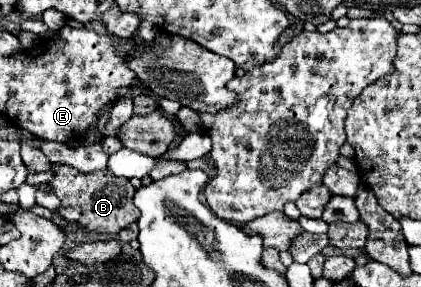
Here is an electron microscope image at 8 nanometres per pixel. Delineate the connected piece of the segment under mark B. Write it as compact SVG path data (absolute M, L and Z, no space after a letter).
M52 164L52 170L56 172L56 176L50 180L50 184L54 188L54 194L62 200L60 216L68 222L78 222L90 232L116 234L138 220L140 210L136 210L136 204L132 202L136 188L130 184L128 178L118 178L108 170L84 174L66 164Z

